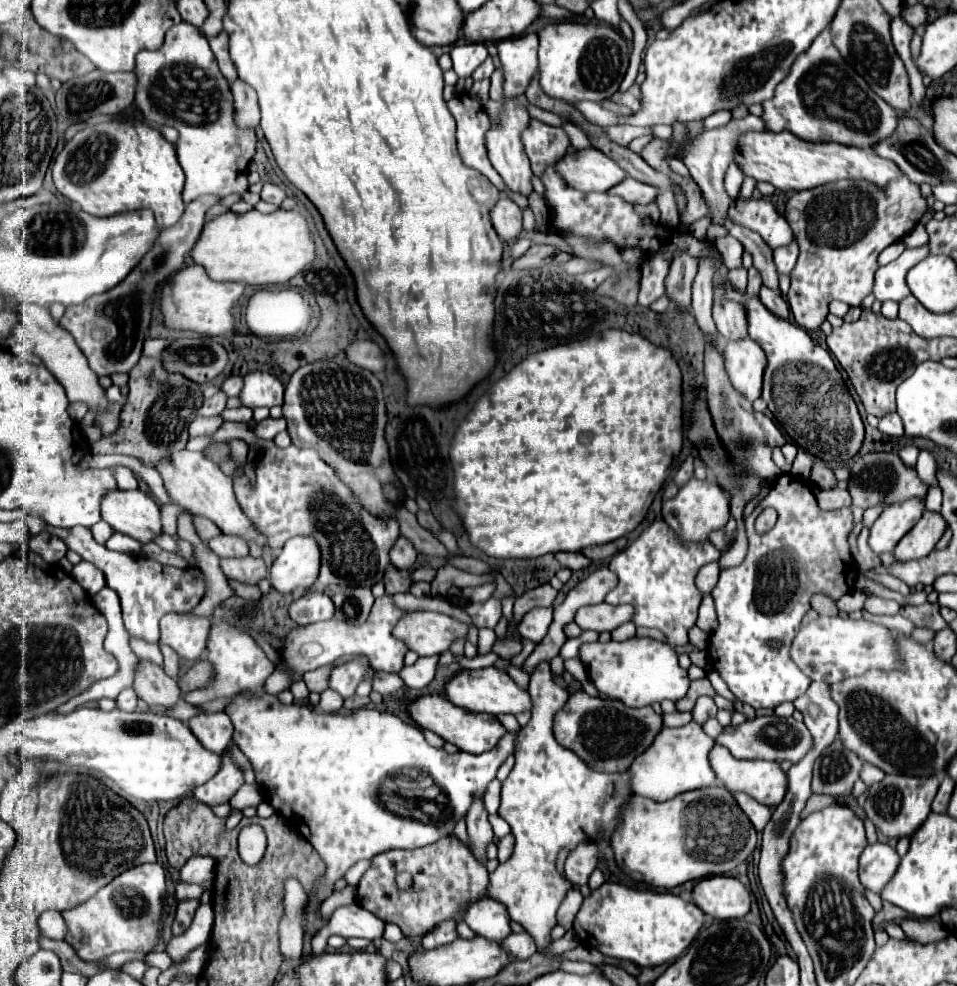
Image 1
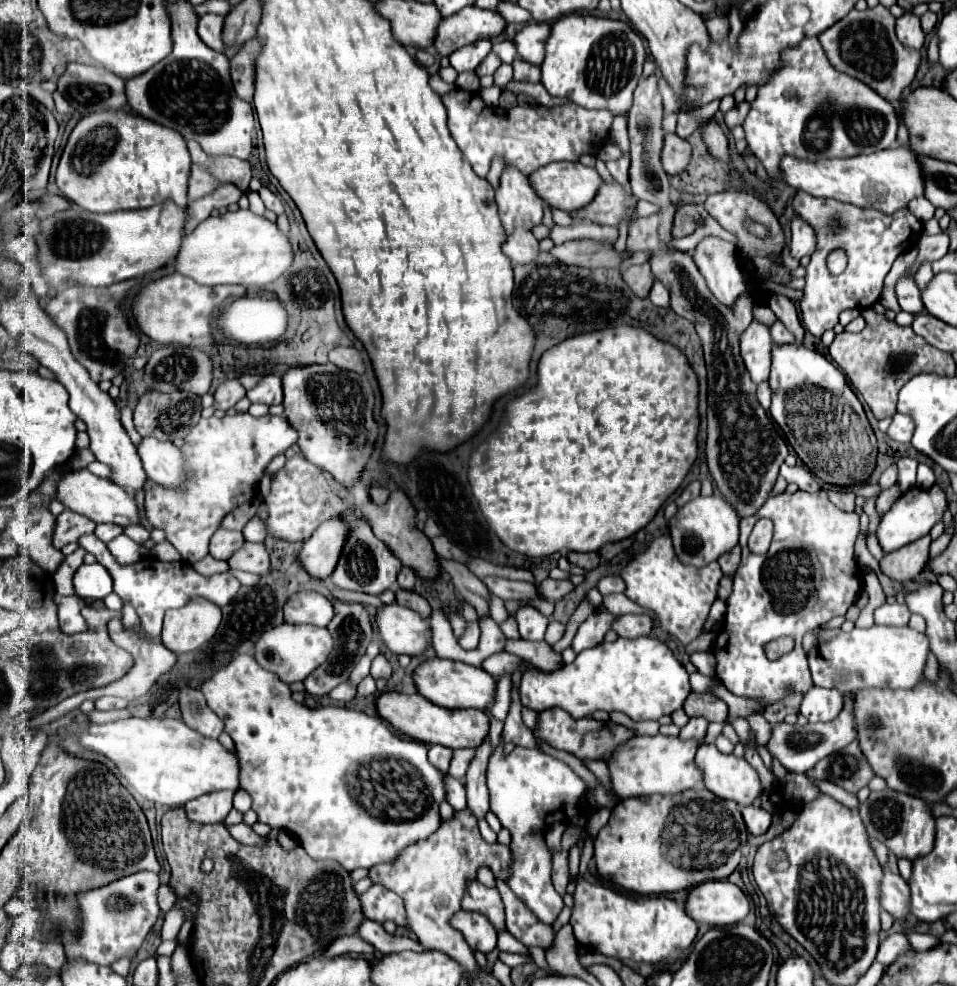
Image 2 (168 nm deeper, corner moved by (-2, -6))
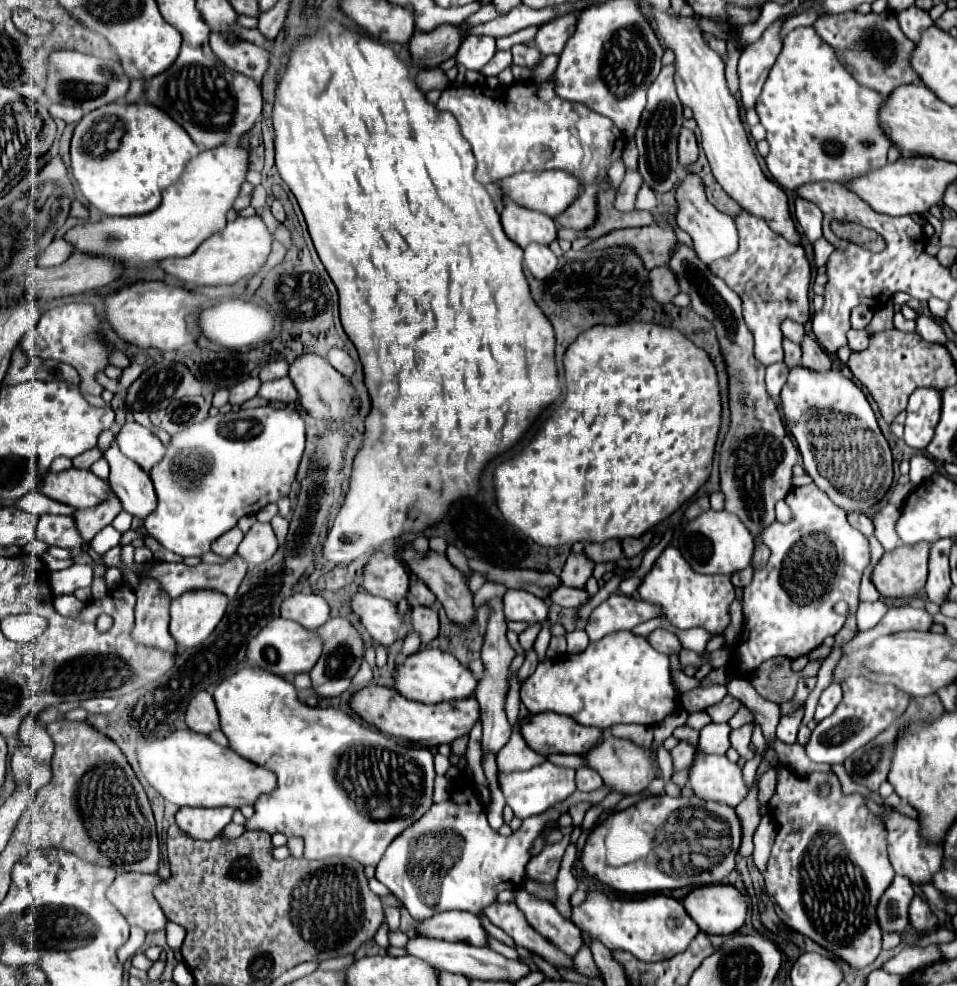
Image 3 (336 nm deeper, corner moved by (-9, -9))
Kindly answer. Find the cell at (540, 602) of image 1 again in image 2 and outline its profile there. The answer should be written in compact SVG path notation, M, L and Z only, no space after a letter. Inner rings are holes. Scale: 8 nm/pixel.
M546 578L542 584L540 584L540 594L550 600L550 602L556 602L560 600L562 596L566 596L568 592L574 590L574 584L570 580L552 580L552 578Z

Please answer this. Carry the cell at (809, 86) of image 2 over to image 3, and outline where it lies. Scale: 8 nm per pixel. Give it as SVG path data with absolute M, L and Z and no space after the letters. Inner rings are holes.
M797 27L783 39L783 49L769 71L763 93L757 99L755 111L761 125L767 129L769 155L765 157L767 169L783 189L797 189L815 181L847 181L863 173L883 167L891 139L883 129L879 111L885 99L869 87L857 83L845 67L837 61L835 51L819 39L813 27Z

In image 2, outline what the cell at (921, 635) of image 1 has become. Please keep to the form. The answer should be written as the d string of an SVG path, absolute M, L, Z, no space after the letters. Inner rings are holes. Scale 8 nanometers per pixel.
M930 654L930 658L928 658L926 670L924 670L924 678L928 682L938 682L940 680L940 676L938 676L938 660L934 660L934 654Z

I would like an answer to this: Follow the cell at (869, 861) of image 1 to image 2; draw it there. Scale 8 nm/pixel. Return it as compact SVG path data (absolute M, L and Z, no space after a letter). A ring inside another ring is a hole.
M884 872L880 886L880 904L896 920L902 920L910 914L910 886L896 872Z

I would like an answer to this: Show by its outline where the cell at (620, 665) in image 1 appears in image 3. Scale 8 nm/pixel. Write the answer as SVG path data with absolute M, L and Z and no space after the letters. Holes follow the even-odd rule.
M631 631L611 633L597 643L589 643L583 653L563 657L553 663L553 659L545 659L537 665L535 673L521 685L521 701L531 713L555 711L561 715L573 717L581 725L591 725L599 729L607 729L615 723L641 723L641 725L655 725L661 723L665 717L673 715L681 705L681 693L677 691L669 657L653 649L645 637L637 637Z

